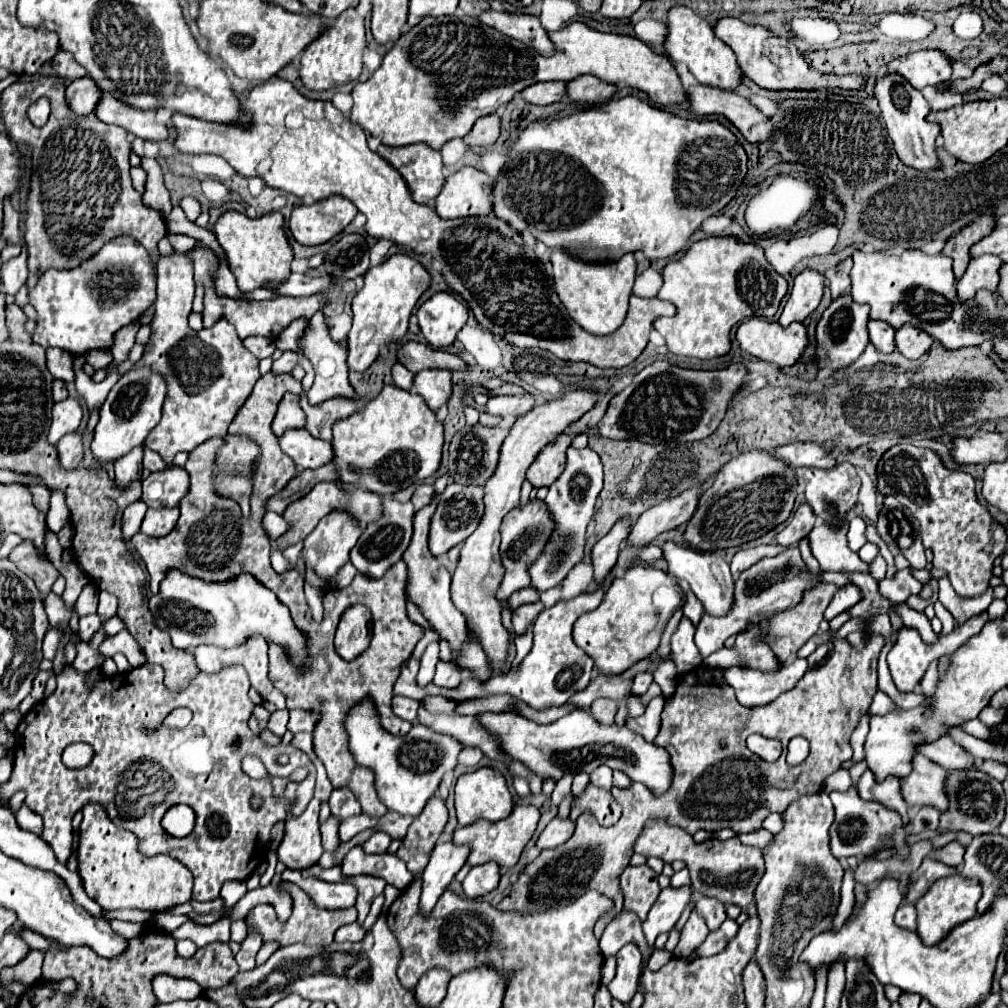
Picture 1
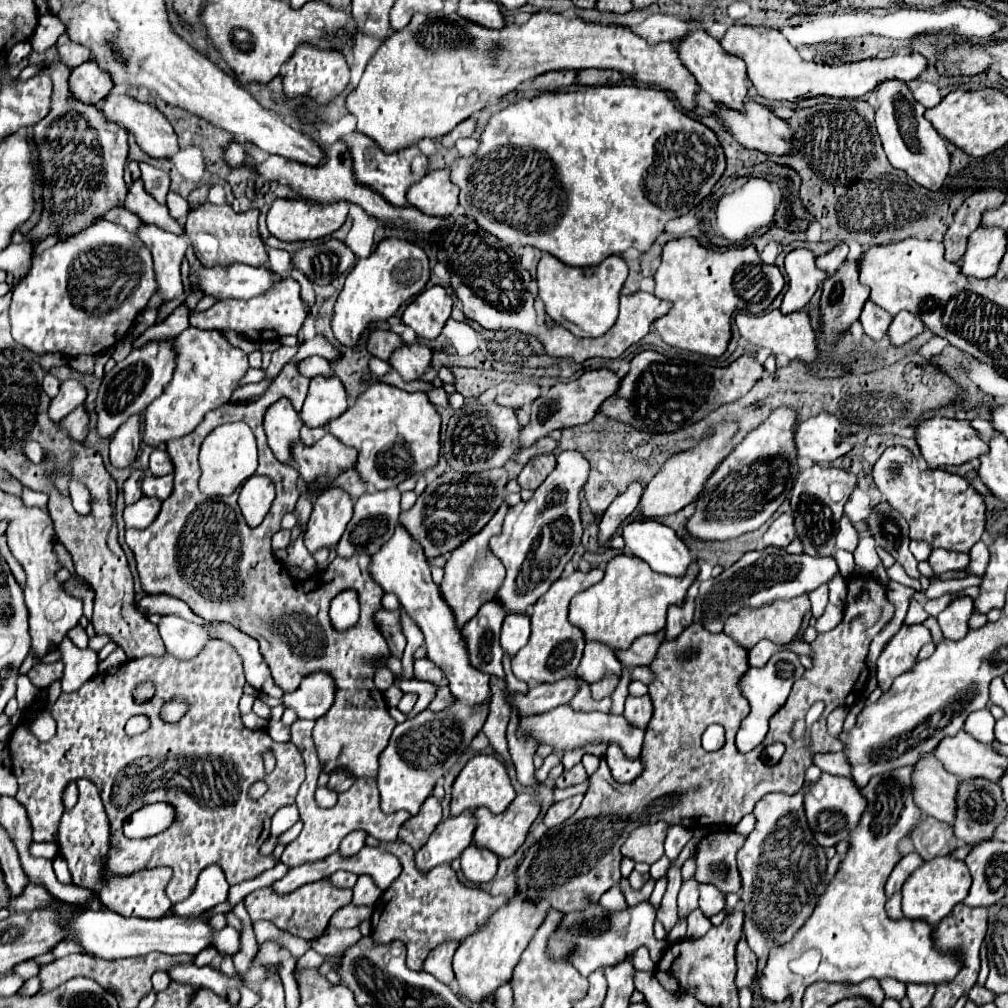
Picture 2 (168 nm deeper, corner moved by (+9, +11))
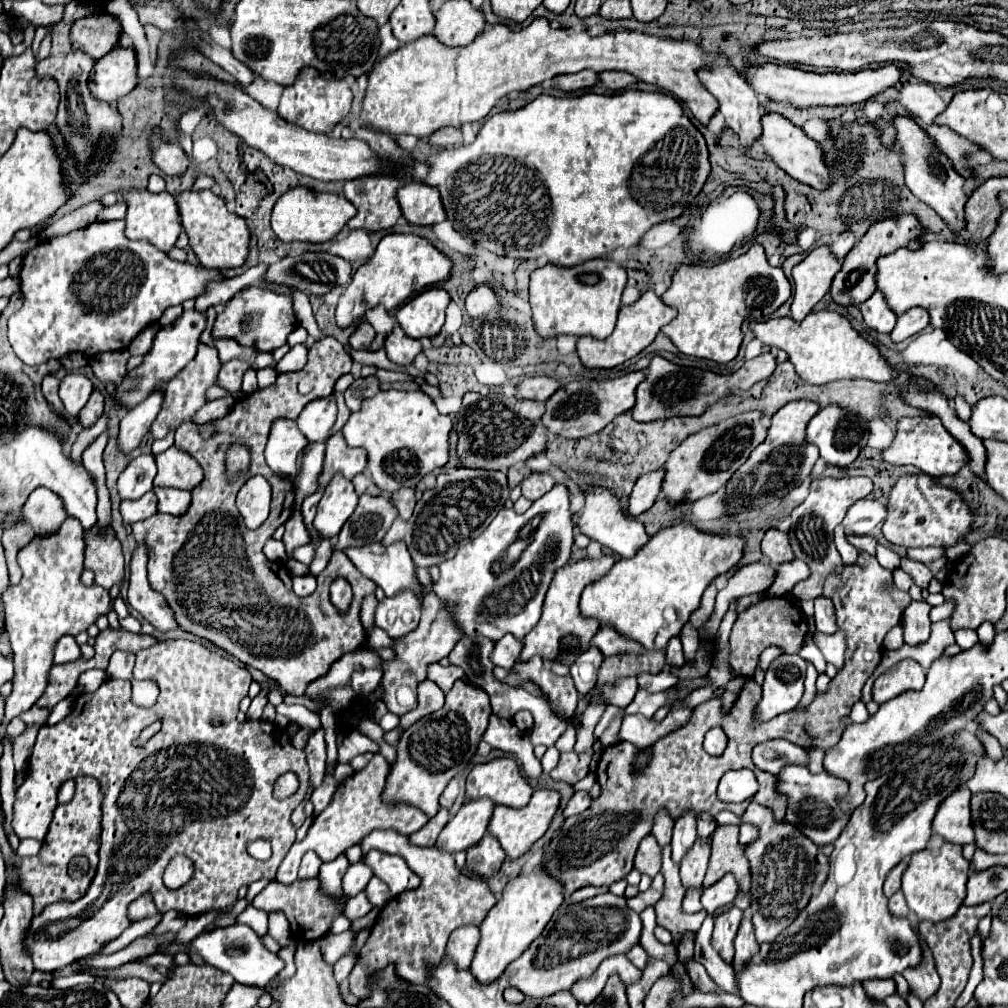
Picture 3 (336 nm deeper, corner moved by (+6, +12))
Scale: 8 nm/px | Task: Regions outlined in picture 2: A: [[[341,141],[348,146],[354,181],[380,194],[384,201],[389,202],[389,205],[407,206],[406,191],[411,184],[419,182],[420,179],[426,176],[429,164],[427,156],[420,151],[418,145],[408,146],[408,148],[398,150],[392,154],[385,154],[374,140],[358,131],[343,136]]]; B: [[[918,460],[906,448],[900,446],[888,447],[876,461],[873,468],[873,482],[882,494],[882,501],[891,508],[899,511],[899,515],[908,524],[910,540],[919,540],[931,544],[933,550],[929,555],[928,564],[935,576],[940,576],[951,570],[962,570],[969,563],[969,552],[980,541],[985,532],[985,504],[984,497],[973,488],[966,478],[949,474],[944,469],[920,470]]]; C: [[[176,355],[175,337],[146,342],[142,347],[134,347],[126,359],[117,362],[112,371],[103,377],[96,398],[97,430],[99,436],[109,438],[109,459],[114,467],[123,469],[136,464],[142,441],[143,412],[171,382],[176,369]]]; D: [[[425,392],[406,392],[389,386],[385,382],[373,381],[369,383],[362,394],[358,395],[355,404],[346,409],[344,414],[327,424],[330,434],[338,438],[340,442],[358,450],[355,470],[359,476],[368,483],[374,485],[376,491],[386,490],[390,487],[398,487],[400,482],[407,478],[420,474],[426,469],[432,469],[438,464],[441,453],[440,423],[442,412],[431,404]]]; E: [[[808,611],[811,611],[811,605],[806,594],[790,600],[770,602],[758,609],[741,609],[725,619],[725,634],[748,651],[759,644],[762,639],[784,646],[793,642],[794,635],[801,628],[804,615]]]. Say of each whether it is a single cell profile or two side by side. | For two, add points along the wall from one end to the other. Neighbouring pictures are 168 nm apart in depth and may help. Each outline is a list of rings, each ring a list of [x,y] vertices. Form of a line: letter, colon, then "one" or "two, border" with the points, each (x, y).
A: one
B: two, border (933, 549), (941, 547), (968, 554)
C: two, border (141, 416), (131, 416), (110, 438)
D: one
E: one

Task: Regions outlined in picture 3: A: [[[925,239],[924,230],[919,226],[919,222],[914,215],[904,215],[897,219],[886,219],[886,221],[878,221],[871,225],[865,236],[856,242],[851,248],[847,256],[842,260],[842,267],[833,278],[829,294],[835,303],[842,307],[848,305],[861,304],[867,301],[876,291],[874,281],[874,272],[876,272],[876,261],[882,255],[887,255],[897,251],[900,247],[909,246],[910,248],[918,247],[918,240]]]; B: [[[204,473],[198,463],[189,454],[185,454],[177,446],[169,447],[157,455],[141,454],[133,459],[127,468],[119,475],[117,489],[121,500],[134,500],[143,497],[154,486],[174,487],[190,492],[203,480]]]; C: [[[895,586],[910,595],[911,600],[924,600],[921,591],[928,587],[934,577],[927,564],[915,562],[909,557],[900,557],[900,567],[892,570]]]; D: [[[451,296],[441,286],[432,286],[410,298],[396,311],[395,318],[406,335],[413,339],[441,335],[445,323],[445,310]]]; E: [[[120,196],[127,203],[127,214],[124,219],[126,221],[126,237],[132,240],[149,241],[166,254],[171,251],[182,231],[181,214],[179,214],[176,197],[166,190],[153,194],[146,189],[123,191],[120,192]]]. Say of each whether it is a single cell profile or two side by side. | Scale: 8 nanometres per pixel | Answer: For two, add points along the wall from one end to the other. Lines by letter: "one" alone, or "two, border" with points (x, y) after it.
A: one
B: two, border (154, 456), (155, 476), (152, 480), (154, 485)
C: two, border (900, 565), (912, 578), (921, 590)
D: one
E: one

